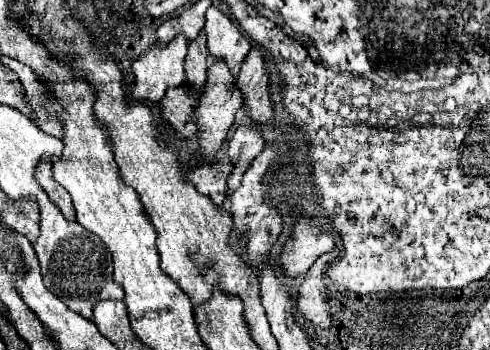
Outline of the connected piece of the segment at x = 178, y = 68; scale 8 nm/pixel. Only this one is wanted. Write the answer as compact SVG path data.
M176 35L166 47L162 47L160 43L154 43L144 53L140 53L134 59L134 63L132 63L132 71L134 71L136 79L134 79L134 87L132 87L130 99L160 101L164 97L166 89L184 85L186 83L186 71L184 71L186 53L188 53L188 39L184 35Z

